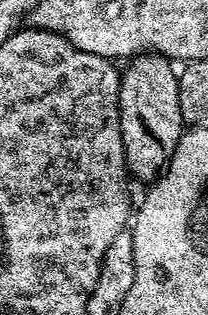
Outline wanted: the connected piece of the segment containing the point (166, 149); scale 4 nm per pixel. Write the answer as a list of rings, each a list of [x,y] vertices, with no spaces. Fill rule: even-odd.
[[[143,53],[128,62],[129,70],[124,70],[121,79],[119,103],[121,107],[121,134],[125,148],[125,164],[128,172],[133,173],[144,183],[153,183],[165,172],[173,158],[183,132],[181,104],[179,103],[179,73],[174,62],[158,53]]]

